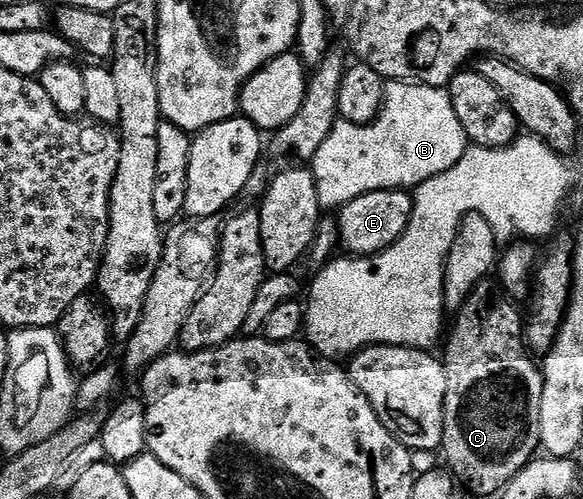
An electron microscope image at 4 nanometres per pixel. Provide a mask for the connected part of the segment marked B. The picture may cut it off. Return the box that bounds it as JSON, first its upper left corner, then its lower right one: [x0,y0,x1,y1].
[309,81,469,209]

